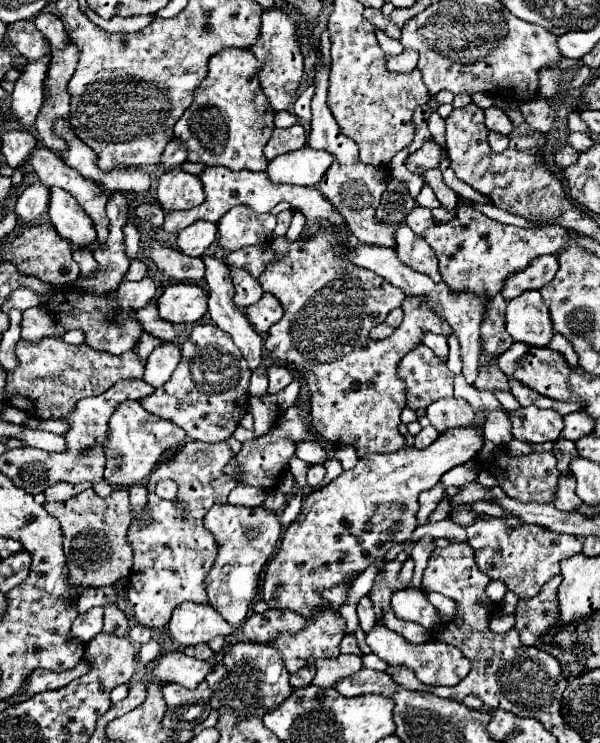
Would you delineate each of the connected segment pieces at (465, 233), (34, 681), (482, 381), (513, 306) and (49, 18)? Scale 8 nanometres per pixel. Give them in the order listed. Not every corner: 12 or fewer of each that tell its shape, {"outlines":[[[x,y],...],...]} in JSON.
{"outlines":[[[466,198],[434,224],[442,280],[494,296],[512,272],[568,244],[562,226],[516,228]],[[82,660],[72,670],[36,670],[28,678],[28,692],[22,700],[56,690],[92,668]],[[480,354],[480,372],[474,386],[480,390],[510,392],[508,376],[496,358]],[[538,290],[508,300],[516,342],[548,346],[552,320]],[[42,10],[34,24],[52,48],[66,44],[64,24]]]}

